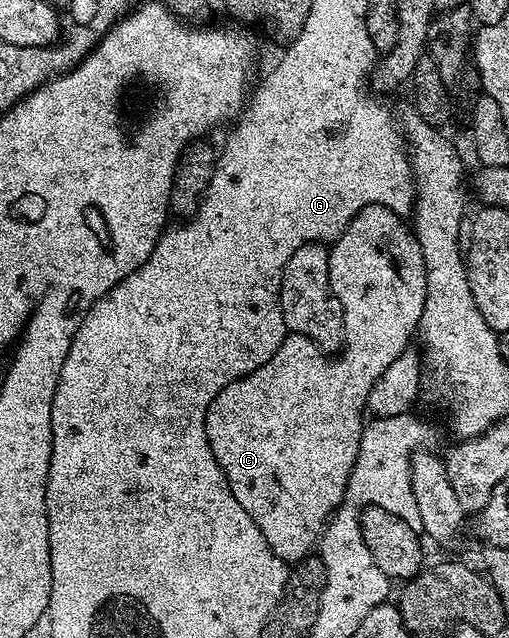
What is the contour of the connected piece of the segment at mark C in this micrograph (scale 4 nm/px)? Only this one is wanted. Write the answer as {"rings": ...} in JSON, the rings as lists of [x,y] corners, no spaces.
{"rings":[[[366,205],[330,246],[329,275],[332,282],[355,285],[359,292],[345,297],[346,308],[375,309],[375,321],[355,321],[346,326],[338,359],[321,352],[300,333],[291,333],[283,338],[281,347],[277,347],[261,367],[242,374],[219,390],[207,409],[205,435],[233,491],[233,499],[245,507],[249,519],[253,519],[261,535],[265,535],[265,543],[269,543],[271,550],[285,562],[298,563],[316,548],[327,522],[343,501],[353,463],[357,463],[370,388],[416,336],[421,311],[425,307],[427,272],[412,226],[403,221],[406,220],[389,207]]]}

